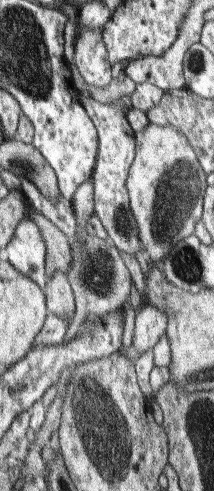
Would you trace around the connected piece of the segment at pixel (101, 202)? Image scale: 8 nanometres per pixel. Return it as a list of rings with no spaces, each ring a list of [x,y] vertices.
[[[78,90],[78,96],[92,124],[95,124],[96,138],[98,138],[96,163],[90,178],[94,186],[95,215],[101,220],[114,246],[136,257],[136,253],[142,251],[142,243],[138,223],[131,211],[128,190],[126,190],[126,179],[136,157],[136,138],[123,110],[124,105],[131,104],[131,97],[124,95],[113,103],[103,104],[93,97],[83,96],[80,90]]]

